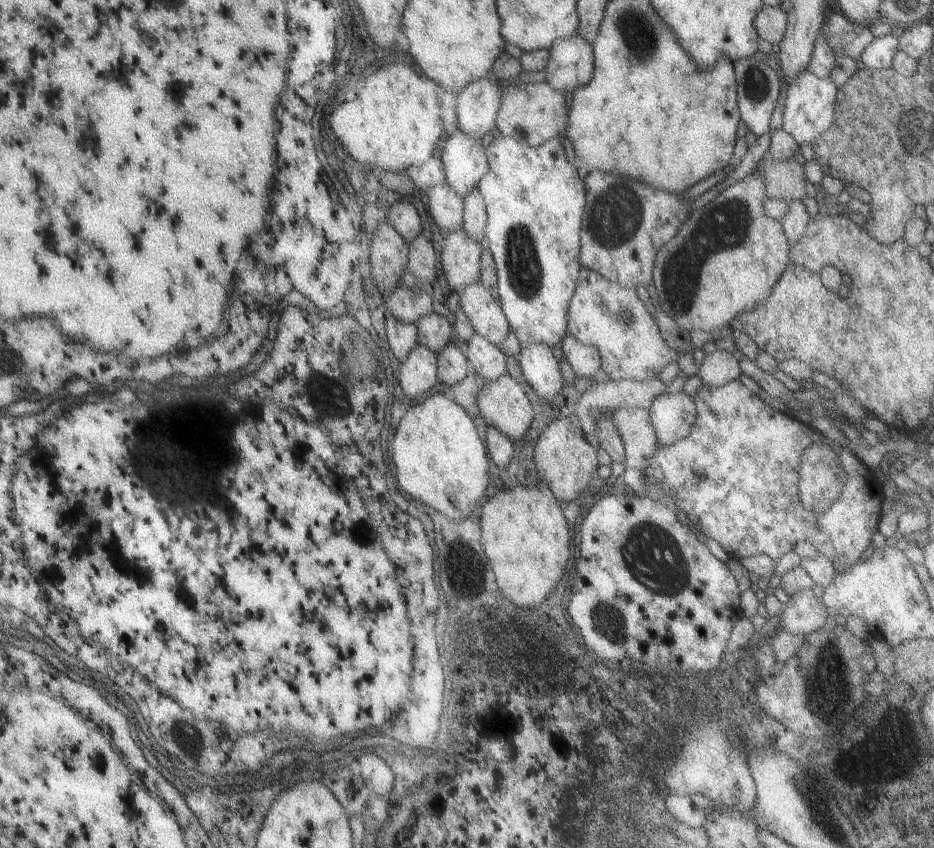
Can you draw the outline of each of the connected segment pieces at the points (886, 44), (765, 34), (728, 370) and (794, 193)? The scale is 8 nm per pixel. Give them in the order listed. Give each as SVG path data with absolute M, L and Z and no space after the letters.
M887 34L873 38L859 54L861 67L869 70L885 69L890 67L893 56L898 52L898 38Z
M761 6L753 20L755 35L768 46L778 45L783 40L787 24L786 12L772 6Z
M718 345L705 352L699 371L696 373L707 387L719 387L740 376L740 362L731 352L720 350Z
M765 152L755 165L755 174L764 183L764 196L783 201L801 200L806 195L805 176L795 160L775 160Z

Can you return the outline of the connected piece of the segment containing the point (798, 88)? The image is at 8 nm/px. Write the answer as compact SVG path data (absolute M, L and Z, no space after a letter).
M799 70L795 74L795 78L789 82L789 86L785 88L785 98L783 98L783 112L781 120L782 130L797 145L811 143L821 132L827 131L833 125L833 104L835 104L835 94L838 88L825 78L817 78L813 76L809 70Z

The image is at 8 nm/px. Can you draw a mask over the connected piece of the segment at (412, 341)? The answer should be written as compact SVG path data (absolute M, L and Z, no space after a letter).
M387 316L384 319L384 334L386 341L383 344L397 363L403 361L418 345L415 323L407 323L393 316Z

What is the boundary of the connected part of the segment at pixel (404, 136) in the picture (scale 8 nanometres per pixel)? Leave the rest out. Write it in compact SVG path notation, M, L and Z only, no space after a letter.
M387 62L365 78L355 100L341 104L329 116L329 128L345 152L370 168L377 179L380 170L406 170L434 155L437 141L444 137L440 122L439 95L435 84L415 74L405 62Z

